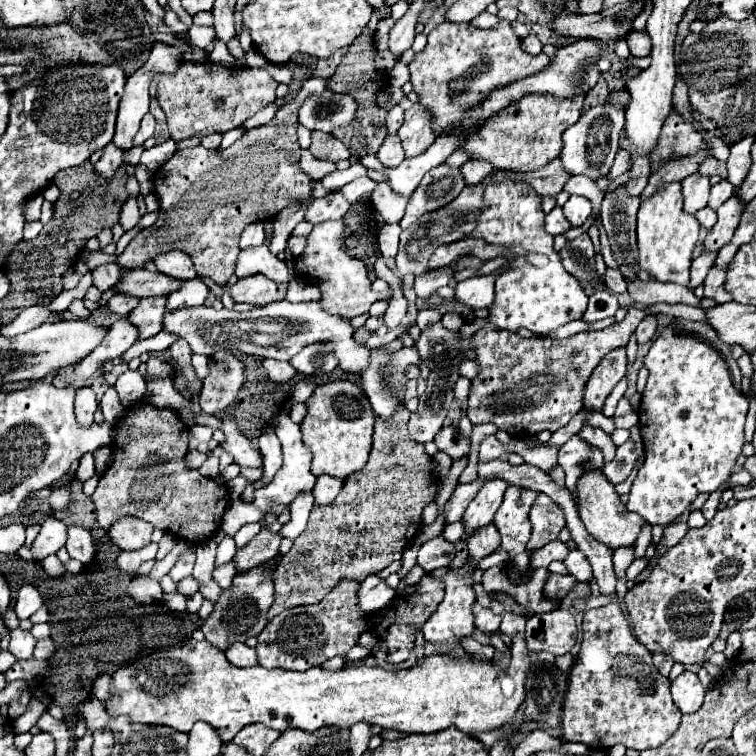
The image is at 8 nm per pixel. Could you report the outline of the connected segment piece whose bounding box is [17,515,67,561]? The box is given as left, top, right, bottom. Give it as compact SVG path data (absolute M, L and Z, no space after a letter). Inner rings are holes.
M47 517L41 525L41 531L33 543L33 547L21 547L17 551L19 557L27 561L43 561L47 555L57 553L67 541L67 525L57 517Z

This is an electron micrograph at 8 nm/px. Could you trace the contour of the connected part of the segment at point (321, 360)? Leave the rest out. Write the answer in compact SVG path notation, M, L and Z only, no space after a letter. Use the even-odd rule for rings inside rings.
M313 343L301 349L289 361L297 373L315 375L315 373L331 373L337 367L337 357L333 355L333 345L329 343Z

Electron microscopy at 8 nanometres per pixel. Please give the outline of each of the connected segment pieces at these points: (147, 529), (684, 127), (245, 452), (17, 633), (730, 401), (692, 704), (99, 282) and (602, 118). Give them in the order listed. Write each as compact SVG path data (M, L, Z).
M137 517L119 519L109 529L111 541L123 551L137 551L137 549L149 545L151 533L153 533L153 525L149 525L147 521L141 521Z
M671 111L665 125L661 127L661 141L657 141L657 149L653 149L651 167L659 169L659 163L673 157L687 157L697 153L703 137L695 131L691 123L687 123L677 111Z
M223 419L223 425L221 425L223 433L227 435L227 441L221 445L227 453L233 455L235 463L237 465L245 465L245 467L263 467L263 455L261 451L253 449L251 441L241 435L237 423L233 419Z
M15 629L11 633L11 641L9 641L9 651L17 657L17 659L31 659L33 657L33 649L35 649L37 639L23 629Z
M673 325L665 327L663 333L659 335L659 339L653 341L653 347L645 357L645 367L649 369L649 381L647 381L645 393L641 397L641 407L639 407L639 429L641 429L641 437L643 437L643 445L645 445L645 463L643 463L643 467L639 469L639 473L637 473L635 481L633 481L627 509L641 515L651 525L667 527L667 525L675 523L683 513L691 511L691 503L695 501L695 497L699 493L705 493L705 491L713 493L723 481L727 481L731 477L735 461L741 455L741 449L743 449L743 443L745 443L743 441L743 427L745 427L745 417L747 417L747 411L749 411L749 399L737 387L733 387L733 381L731 381L731 375L729 375L729 369L727 369L723 357L709 343L699 341L695 335L679 335L679 333L675 333Z
M683 671L671 683L671 693L673 693L673 701L681 709L681 713L693 713L703 705L703 697L707 691L695 673Z
M107 263L107 265L99 265L93 273L93 279L95 279L95 287L105 293L109 289L113 289L119 279L121 279L121 267L117 263Z
M597 105L591 107L587 113L579 117L575 125L571 125L563 133L563 167L571 175L587 175L593 181L605 177L613 165L613 159L619 151L619 131L625 125L625 107L609 107L609 105Z

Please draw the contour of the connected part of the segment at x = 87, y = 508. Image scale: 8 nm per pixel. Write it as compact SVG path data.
M75 479L71 481L71 505L61 511L61 519L67 525L83 525L91 529L95 525L95 507L90 496L81 493L81 483Z

